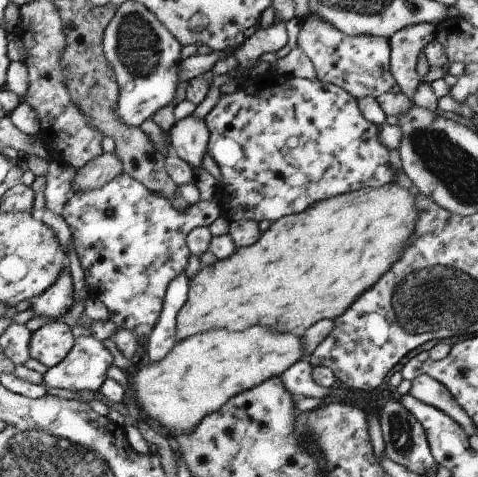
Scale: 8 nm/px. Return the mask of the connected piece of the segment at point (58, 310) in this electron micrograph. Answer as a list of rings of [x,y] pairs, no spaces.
[[[67,266],[66,271],[58,277],[56,284],[41,294],[34,304],[32,310],[34,317],[46,316],[49,322],[64,316],[76,304],[73,300],[73,281],[71,269]]]

